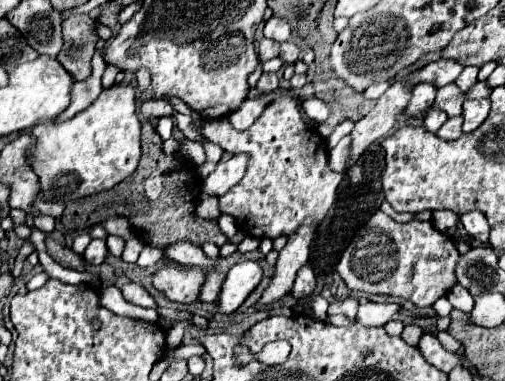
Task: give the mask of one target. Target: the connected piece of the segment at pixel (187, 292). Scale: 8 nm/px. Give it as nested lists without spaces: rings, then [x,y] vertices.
[[[160,260],[158,270],[152,276],[152,286],[172,302],[196,304],[204,286],[204,270],[178,268],[168,260]]]

